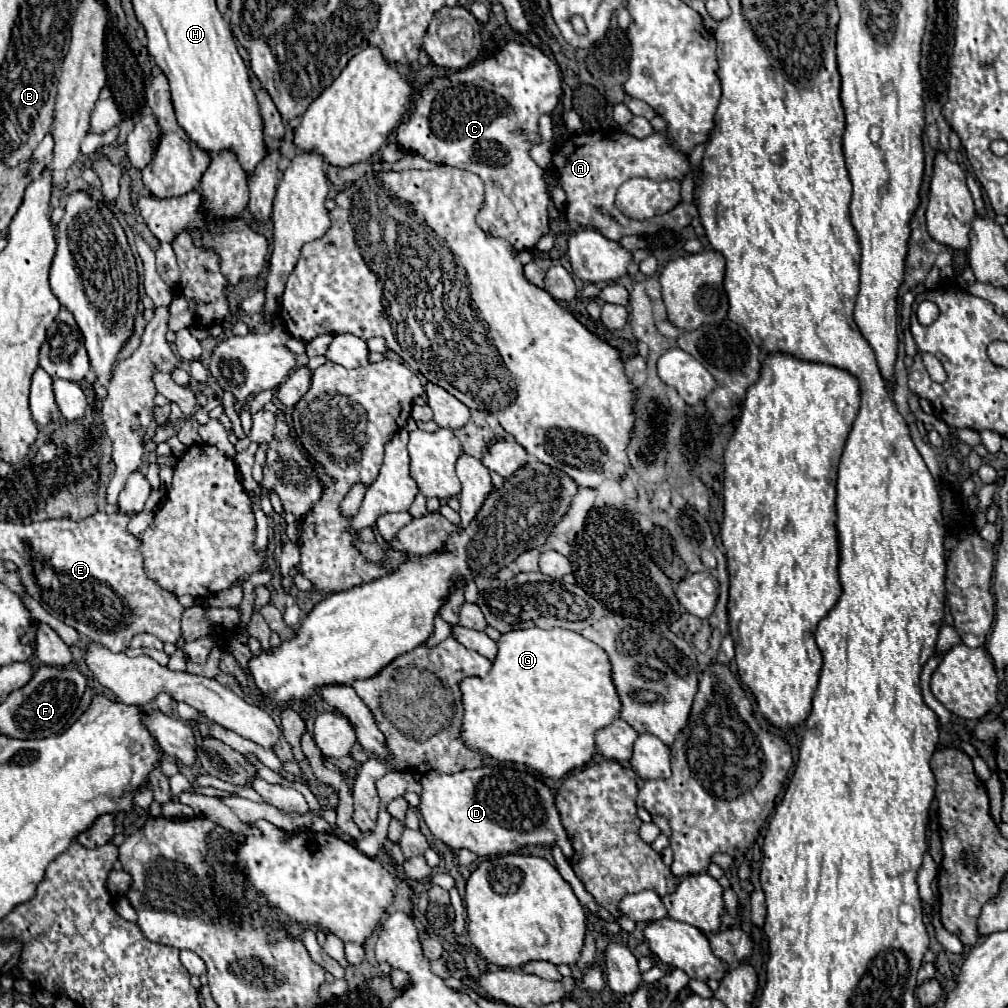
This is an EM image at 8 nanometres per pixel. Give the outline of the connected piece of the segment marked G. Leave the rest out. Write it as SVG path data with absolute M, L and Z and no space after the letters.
M536 626L502 634L490 674L486 678L464 678L462 700L462 740L466 746L496 760L526 764L548 778L562 778L586 766L596 754L596 732L618 718L622 710L620 696L612 682L610 658L598 644L566 628L542 630Z

